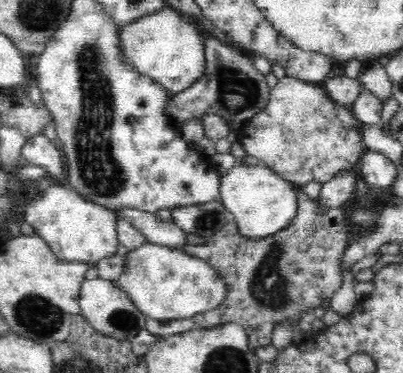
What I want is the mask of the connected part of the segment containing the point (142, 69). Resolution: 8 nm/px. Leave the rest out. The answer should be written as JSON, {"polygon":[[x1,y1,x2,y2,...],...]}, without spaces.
{"polygon":[[165,6,134,22,122,24,119,39,126,63,142,76,149,76,171,95,191,87,204,74,204,41,194,20]]}

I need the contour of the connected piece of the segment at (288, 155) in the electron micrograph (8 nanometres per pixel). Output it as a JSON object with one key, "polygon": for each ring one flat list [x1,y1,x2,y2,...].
{"polygon":[[284,77,278,81,276,87,270,91,268,104,265,109,256,113,256,116,250,118,242,132,240,132,240,141,244,144,246,152,250,158,258,158,264,162,264,166,270,166,280,177,290,183,296,182,296,186,305,186,310,180,320,180,327,182,342,171,358,165,360,157,364,153,365,146,362,140,354,138,356,132,353,130,344,130,342,122,337,118,336,103,328,96,326,89,313,83,307,83,303,80,292,77]]}

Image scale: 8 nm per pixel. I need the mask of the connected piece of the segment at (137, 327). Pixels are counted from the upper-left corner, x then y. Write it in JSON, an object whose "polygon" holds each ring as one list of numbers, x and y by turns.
{"polygon":[[97,277,84,279,77,302,83,317,98,331,120,341,130,342,142,329,146,328,145,314,142,314,132,299,115,282]]}

